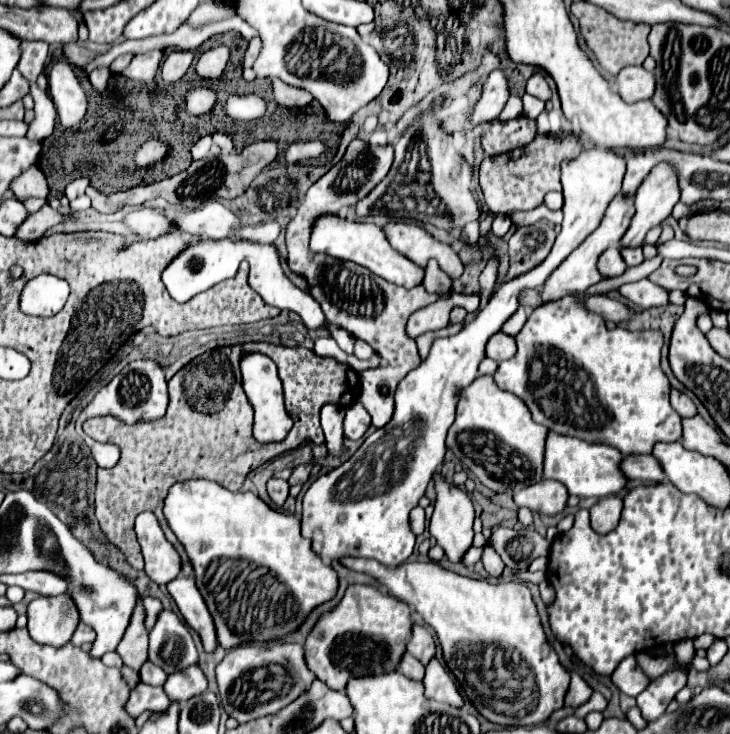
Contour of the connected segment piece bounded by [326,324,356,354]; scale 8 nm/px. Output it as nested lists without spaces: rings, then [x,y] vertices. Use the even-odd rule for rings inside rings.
[[[326,324],[326,332],[336,340],[336,344],[340,346],[341,350],[347,354],[353,353],[356,339],[353,336],[350,336],[348,332],[344,332],[344,328],[334,326],[334,324]]]

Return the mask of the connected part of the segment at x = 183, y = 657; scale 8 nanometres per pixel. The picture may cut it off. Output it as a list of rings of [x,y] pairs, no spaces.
[[[162,612],[150,632],[150,662],[166,674],[198,664],[198,650],[186,624],[174,612]]]

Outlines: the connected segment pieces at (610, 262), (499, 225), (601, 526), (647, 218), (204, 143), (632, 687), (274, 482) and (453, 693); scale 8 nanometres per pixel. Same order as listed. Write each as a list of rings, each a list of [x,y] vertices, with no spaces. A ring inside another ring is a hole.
[[[608,248],[600,260],[598,260],[598,270],[604,274],[604,276],[620,276],[624,270],[626,270],[626,262],[622,260],[620,256],[620,250],[618,248]]]
[[[496,216],[492,222],[492,234],[502,238],[510,230],[510,224],[512,224],[512,220],[508,216]]]
[[[608,496],[596,502],[590,508],[590,522],[592,528],[600,534],[606,534],[616,528],[622,514],[622,498],[620,496]]]
[[[658,164],[644,178],[636,190],[636,214],[620,246],[642,246],[650,228],[662,224],[672,214],[674,204],[680,200],[680,186],[676,168],[672,164]]]
[[[206,135],[200,138],[200,140],[198,140],[198,142],[192,146],[192,158],[194,158],[194,160],[201,160],[206,158],[210,151],[211,145],[211,135]]]
[[[628,656],[620,662],[620,666],[612,672],[612,682],[614,686],[624,692],[626,696],[638,696],[646,686],[648,686],[648,678],[646,674],[636,666],[634,656]]]
[[[270,478],[268,480],[268,494],[276,506],[282,506],[288,498],[288,482],[282,478]]]
[[[436,658],[430,660],[430,664],[426,666],[424,688],[426,688],[426,696],[430,700],[444,702],[444,704],[450,704],[456,708],[464,706],[464,698],[456,686],[452,672],[446,666],[442,666]]]

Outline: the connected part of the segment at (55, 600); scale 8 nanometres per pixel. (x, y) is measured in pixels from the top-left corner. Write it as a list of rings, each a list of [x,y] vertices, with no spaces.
[[[68,594],[42,596],[28,606],[28,632],[32,640],[62,648],[78,624],[78,610]]]

